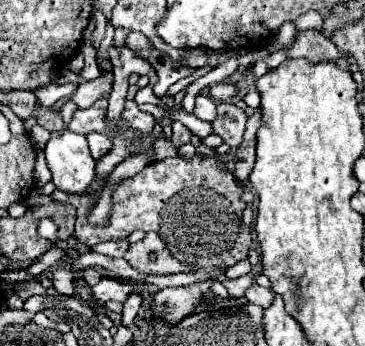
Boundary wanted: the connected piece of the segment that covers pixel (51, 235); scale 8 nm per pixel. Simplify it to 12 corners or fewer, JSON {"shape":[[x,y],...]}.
{"shape":[[50,217],[38,221],[36,231],[40,237],[60,241],[56,237],[58,225]]}

